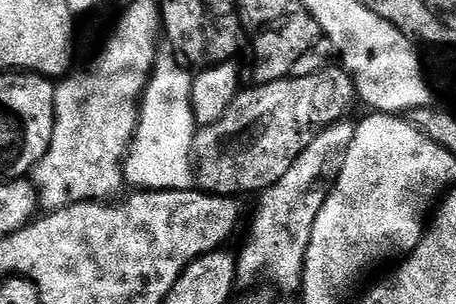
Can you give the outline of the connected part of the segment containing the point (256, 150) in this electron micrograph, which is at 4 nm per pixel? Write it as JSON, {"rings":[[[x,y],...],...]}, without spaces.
{"rings":[[[323,69],[312,76],[306,77],[287,77],[278,79],[274,83],[262,83],[259,85],[245,86],[234,97],[234,101],[230,101],[230,109],[226,109],[226,113],[220,118],[217,123],[209,127],[200,127],[196,136],[196,150],[194,152],[195,158],[198,160],[198,183],[203,190],[210,195],[223,195],[225,197],[240,197],[243,191],[256,191],[255,193],[262,193],[267,187],[272,187],[277,183],[281,177],[290,170],[290,165],[294,165],[294,161],[298,161],[298,157],[303,153],[310,141],[314,141],[318,137],[320,131],[324,131],[330,124],[339,123],[345,118],[344,115],[352,106],[358,103],[358,96],[356,94],[356,86],[354,81],[342,69]]]}

